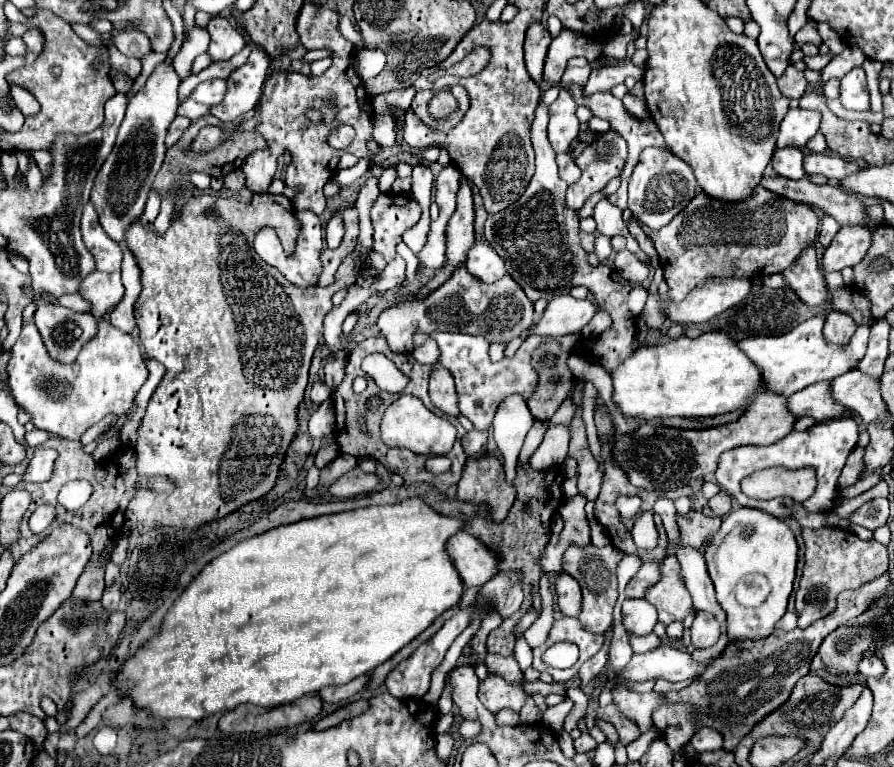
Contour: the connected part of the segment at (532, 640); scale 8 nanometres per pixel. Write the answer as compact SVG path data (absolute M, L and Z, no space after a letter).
M549 576L541 578L541 602L543 602L543 612L541 616L523 632L523 638L531 648L541 646L541 642L547 640L547 634L553 626L553 594L551 594L551 580Z

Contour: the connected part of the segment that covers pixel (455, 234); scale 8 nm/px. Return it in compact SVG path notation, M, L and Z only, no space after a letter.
M461 174L457 192L457 210L447 224L447 264L429 280L425 288L419 290L419 298L427 296L431 290L439 288L453 270L467 258L467 250L473 246L473 196L467 178Z

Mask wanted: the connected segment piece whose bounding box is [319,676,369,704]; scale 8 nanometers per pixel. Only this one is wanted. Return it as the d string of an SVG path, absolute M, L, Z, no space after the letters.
M367 676L363 678L355 678L355 682L347 682L347 686L327 686L323 690L319 690L319 698L323 702L333 702L333 704L339 704L343 700L349 700L351 696L355 696L357 692L361 692L367 684Z

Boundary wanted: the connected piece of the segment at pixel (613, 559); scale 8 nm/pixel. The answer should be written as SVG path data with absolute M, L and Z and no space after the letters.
M573 544L563 554L563 572L571 574L583 590L583 608L579 614L579 622L587 632L603 634L613 622L613 606L617 602L615 568L621 562L621 558L623 558L623 552L617 550L613 544L607 544L601 548L595 544L587 544L587 546Z

